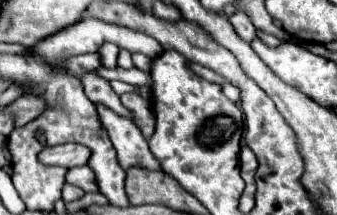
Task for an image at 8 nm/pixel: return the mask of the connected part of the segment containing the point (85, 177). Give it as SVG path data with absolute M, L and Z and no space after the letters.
M88 166L70 168L68 174L66 174L66 182L82 188L84 192L98 192L98 186L96 186L96 180L94 180L94 172Z

